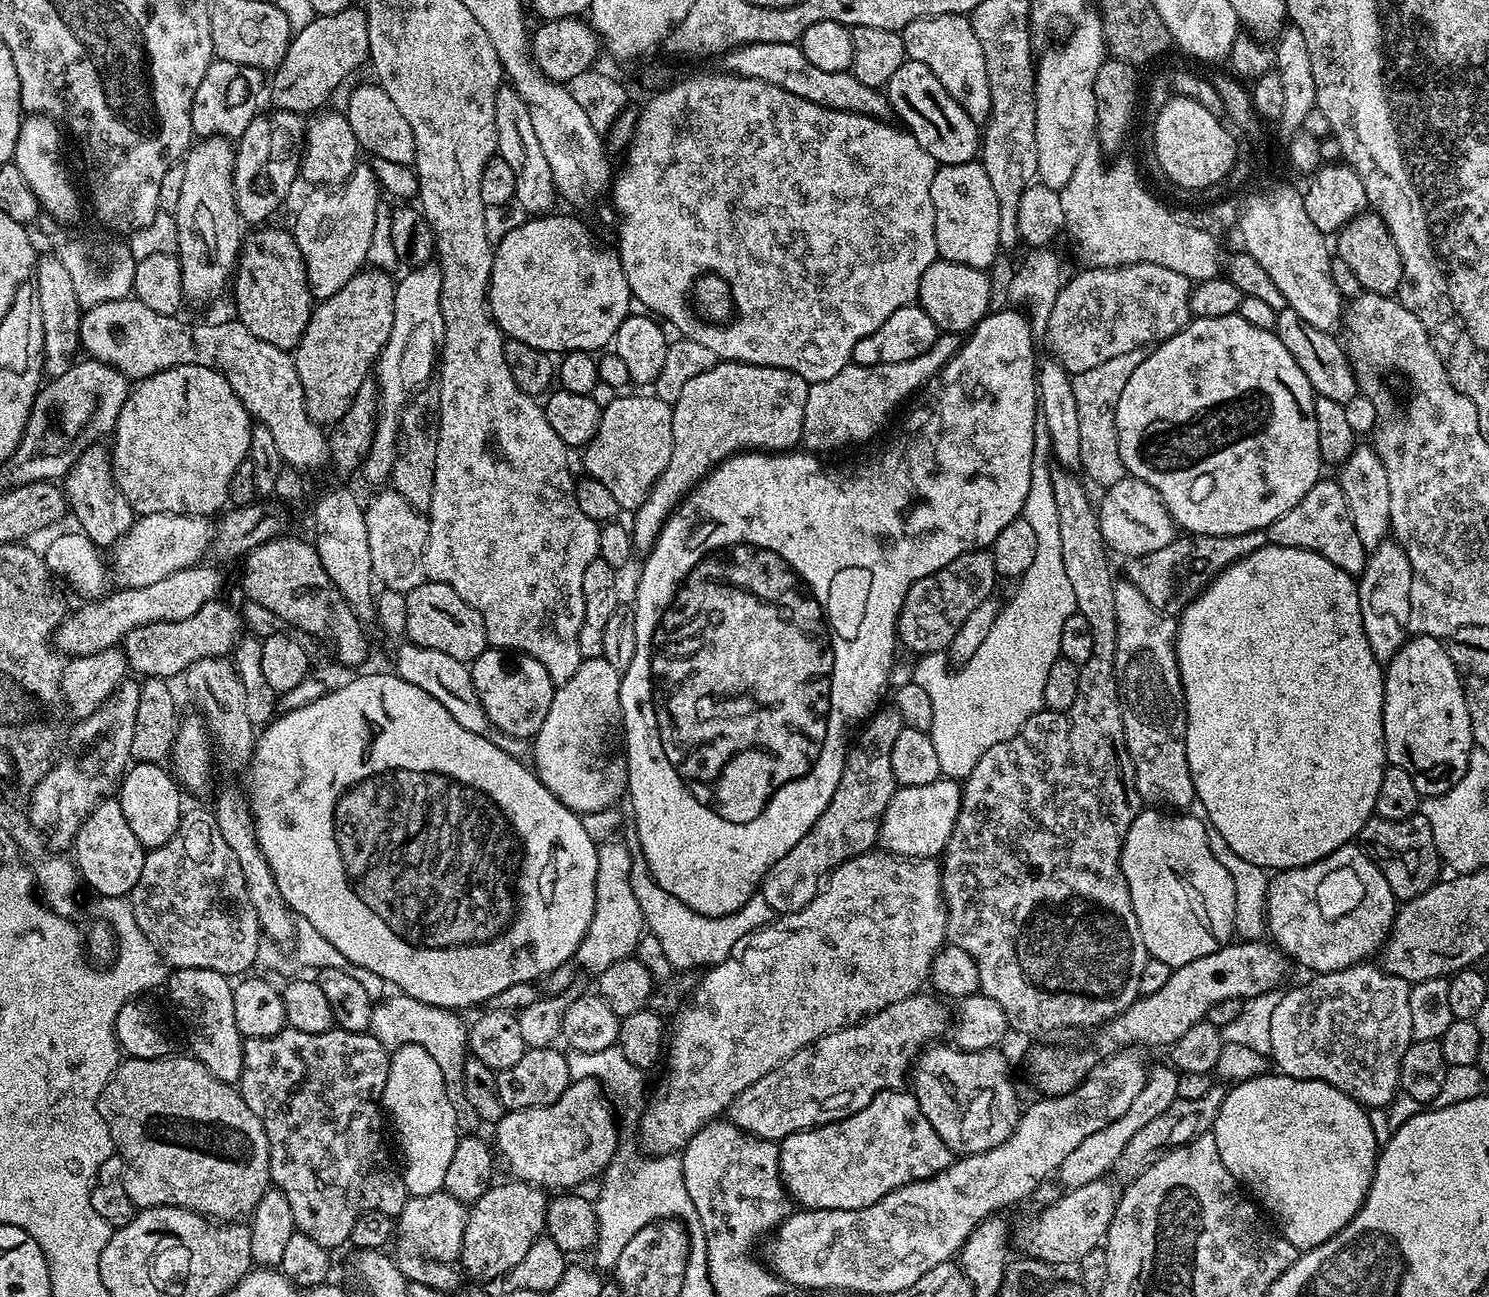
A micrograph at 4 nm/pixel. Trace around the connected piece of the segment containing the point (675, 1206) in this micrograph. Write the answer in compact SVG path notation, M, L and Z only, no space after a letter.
M621 1141L602 1173L603 1180L600 1196L594 1202L597 1221L594 1253L596 1252L597 1266L604 1272L610 1272L617 1264L627 1243L638 1231L662 1219L678 1219L684 1223L689 1237L689 1248L693 1252L696 1252L696 1248L706 1248L705 1232L694 1202L686 1191L679 1155L663 1153L647 1157L637 1141Z

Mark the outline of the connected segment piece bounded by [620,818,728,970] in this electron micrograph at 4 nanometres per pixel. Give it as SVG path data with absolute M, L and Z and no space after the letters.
M627 819L620 831L622 831L621 841L631 856L630 880L634 898L638 901L638 908L642 912L645 927L649 933L652 932L663 956L680 970L688 970L708 960L715 961L718 956L716 938L724 932L728 934L726 924L717 924L716 917L698 914L692 908L686 907L676 895L658 886L656 880L649 874L649 864L642 852L641 842L638 841L635 820Z

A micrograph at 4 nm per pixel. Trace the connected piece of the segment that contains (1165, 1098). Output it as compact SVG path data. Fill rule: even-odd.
M1171 1066L1156 1069L1153 1067L1149 1071L1148 1079L1144 1081L1144 1088L1138 1094L1138 1098L1130 1102L1130 1110L1126 1110L1122 1118L1110 1122L1110 1126L1098 1130L1098 1134L1090 1134L1090 1138L1086 1138L1086 1142L1082 1142L1082 1146L1078 1146L1078 1150L1074 1150L1074 1154L1070 1154L1060 1164L1058 1177L1060 1176L1061 1182L1065 1184L1063 1187L1071 1190L1089 1184L1092 1180L1101 1179L1107 1173L1104 1171L1107 1168L1109 1171L1115 1165L1122 1150L1126 1150L1126 1142L1130 1142L1130 1138L1134 1138L1134 1134L1138 1134L1138 1130L1146 1126L1146 1122L1158 1118L1158 1114L1162 1114L1162 1110L1166 1110L1166 1106L1170 1106L1176 1099L1178 1099L1176 1069Z

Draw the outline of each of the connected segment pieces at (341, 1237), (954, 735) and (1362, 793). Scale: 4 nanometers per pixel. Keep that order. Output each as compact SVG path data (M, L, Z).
M285 1026L281 1032L273 1036L263 1036L262 1038L249 1036L244 1040L242 1074L240 1075L238 1091L246 1102L246 1106L250 1106L250 1110L254 1110L254 1114L258 1114L258 1118L266 1130L268 1174L271 1183L289 1202L295 1231L314 1238L314 1242L318 1242L323 1248L329 1250L335 1250L339 1244L342 1246L348 1244L350 1230L354 1230L354 1222L358 1222L358 1218L362 1214L366 1214L370 1210L379 1210L382 1214L396 1218L399 1217L400 1211L404 1209L410 1198L404 1185L403 1175L397 1169L396 1172L392 1169L392 1160L388 1157L387 1150L384 1149L384 1124L386 1128L386 1120L382 1115L382 1097L388 1077L389 1059L389 1049L385 1048L378 1038L368 1032L347 1032L345 1028L339 1026L334 1026L329 1032L322 1034L310 1034L291 1026Z
M1030 484L1032 487L1032 496L1026 494L1026 502L1024 503L1024 511L1022 513L1026 522L1030 522L1031 527L1035 531L1035 539L1038 541L1038 548L1035 551L1034 562L1030 568L1019 577L1018 584L1020 589L1012 596L1009 604L1005 603L1001 607L998 618L994 622L994 626L990 630L990 634L986 634L986 642L982 642L982 646L978 646L978 650L974 654L974 658L970 658L964 664L959 665L955 669L953 676L932 676L936 672L936 667L942 659L941 653L930 652L919 657L920 661L915 661L912 669L912 679L914 683L923 692L930 694L930 703L934 706L934 722L930 729L930 735L934 742L934 751L938 753L938 766L940 767L941 777L957 782L963 782L974 770L974 766L978 766L978 760L982 758L982 754L986 754L986 750L990 750L990 746L998 746L998 742L1006 742L1010 738L1014 738L1014 734L1018 734L1018 730L1031 716L1044 708L1044 687L1046 686L1046 674L1050 674L1050 666L1054 666L1054 662L1060 656L1060 639L1062 638L1062 622L1066 622L1066 618L1070 618L1070 614L1076 611L1076 599L1074 598L1074 586L1070 586L1070 578L1066 578L1066 566L1062 566L1062 538L1058 531L1058 506L1054 503L1054 496L1048 496L1048 488L1044 488L1044 484Z
M1267 543L1264 547L1254 550L1246 558L1234 562L1231 566L1220 573L1207 585L1208 588L1197 600L1192 600L1188 604L1188 609L1181 614L1178 619L1176 630L1176 657L1178 658L1178 670L1180 671L1180 681L1184 687L1184 725L1186 734L1186 762L1192 775L1192 785L1196 791L1196 799L1200 800L1209 815L1208 824L1226 838L1230 850L1250 862L1254 862L1259 868L1265 870L1283 870L1286 868L1301 868L1304 864L1312 864L1315 860L1321 860L1330 855L1334 850L1338 850L1344 844L1351 844L1357 839L1366 826L1366 822L1372 819L1376 811L1376 799L1378 798L1378 786L1382 786L1382 774L1386 767L1386 757L1384 755L1384 674L1385 669L1376 661L1374 654L1370 650L1370 642L1366 638L1366 630L1362 622L1362 610L1360 609L1360 590L1357 581L1341 568L1336 568L1326 558L1322 558L1313 552L1307 552L1301 548L1287 548L1277 544Z

